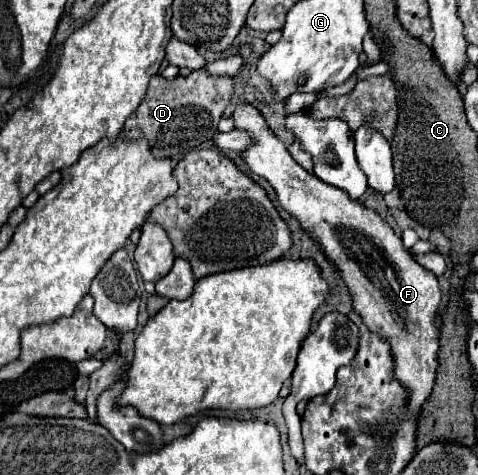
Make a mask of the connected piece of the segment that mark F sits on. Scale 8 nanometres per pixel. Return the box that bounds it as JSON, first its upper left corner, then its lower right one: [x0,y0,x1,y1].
[232,103,440,415]

